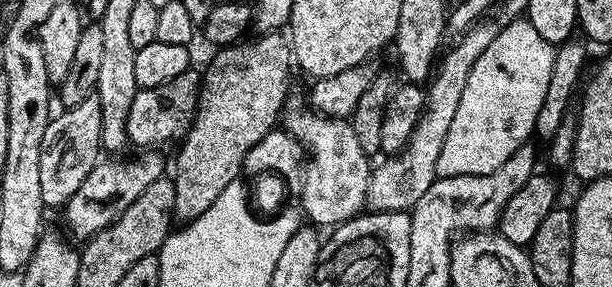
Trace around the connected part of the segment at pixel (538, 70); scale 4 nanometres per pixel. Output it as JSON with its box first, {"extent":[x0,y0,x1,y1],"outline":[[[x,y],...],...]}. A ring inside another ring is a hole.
{"extent":[437,18,555,177],"outline":[[[517,18],[504,27],[502,34],[498,34],[498,38],[494,38],[494,42],[482,50],[482,58],[474,62],[474,70],[470,70],[470,78],[466,81],[462,102],[458,102],[450,134],[446,134],[442,154],[438,154],[437,177],[490,174],[490,170],[498,170],[498,166],[502,166],[510,154],[529,143],[536,130],[538,110],[542,110],[542,98],[546,98],[546,86],[550,86],[550,70],[554,70],[555,57],[553,45],[548,44],[538,30],[534,30],[528,19]]]}

